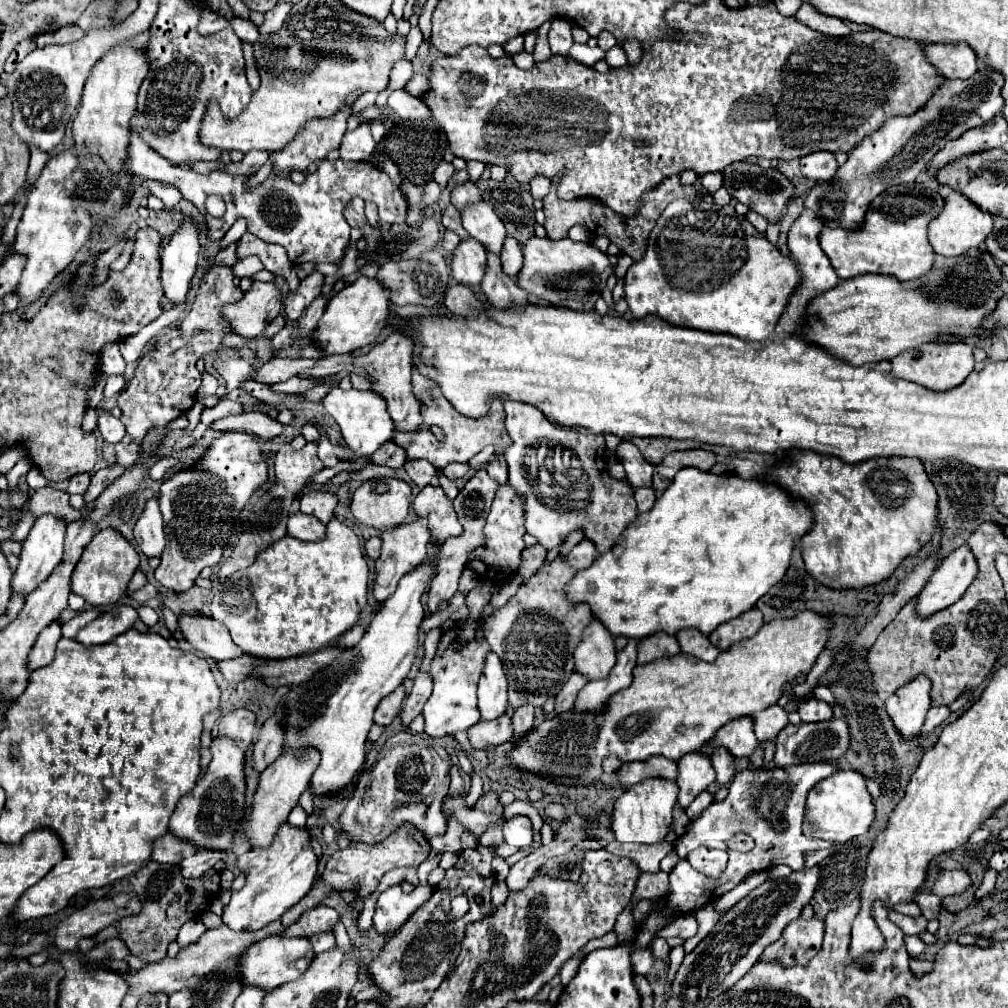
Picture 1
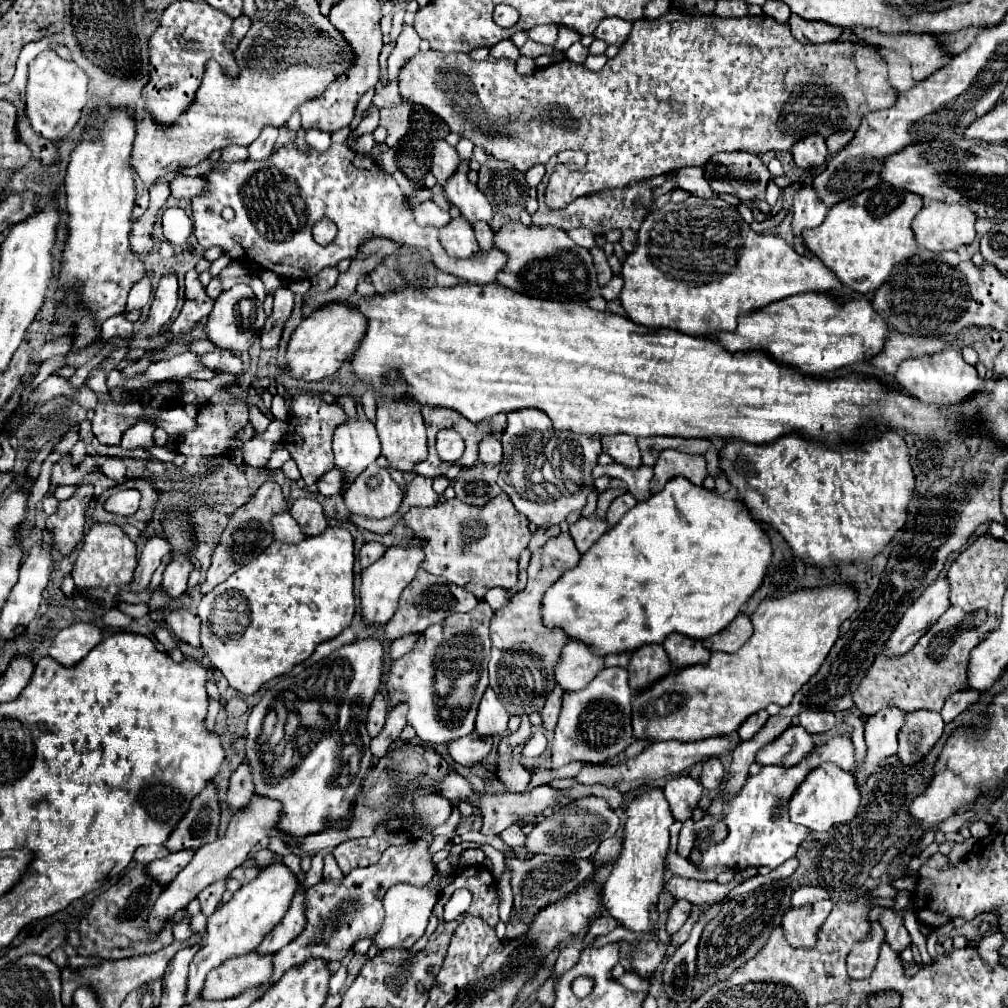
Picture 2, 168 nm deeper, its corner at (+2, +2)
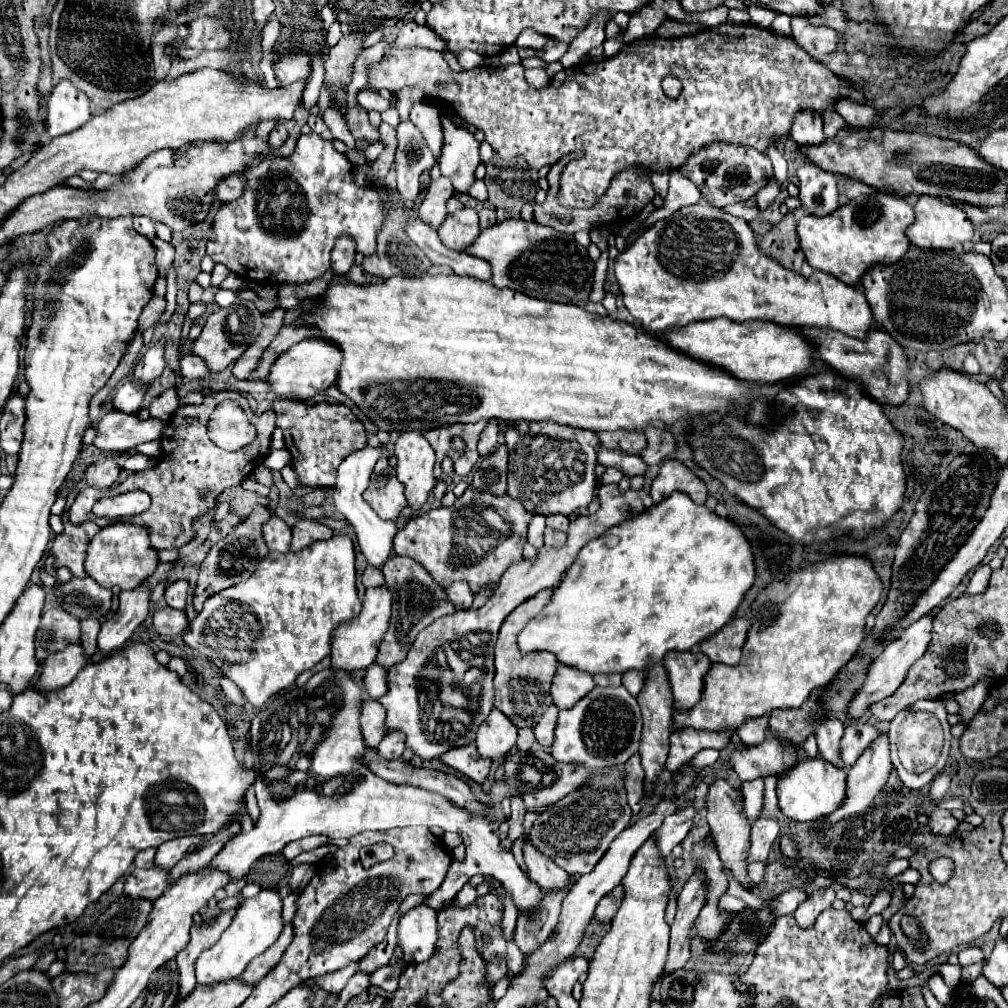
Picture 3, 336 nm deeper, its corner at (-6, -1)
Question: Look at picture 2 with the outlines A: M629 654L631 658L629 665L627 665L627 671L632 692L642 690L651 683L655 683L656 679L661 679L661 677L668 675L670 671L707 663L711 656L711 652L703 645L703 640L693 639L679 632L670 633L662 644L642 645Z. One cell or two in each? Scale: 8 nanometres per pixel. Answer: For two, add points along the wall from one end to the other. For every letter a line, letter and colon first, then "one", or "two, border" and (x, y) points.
A: two, border (662, 643), (662, 646), (669, 655), (672, 670)

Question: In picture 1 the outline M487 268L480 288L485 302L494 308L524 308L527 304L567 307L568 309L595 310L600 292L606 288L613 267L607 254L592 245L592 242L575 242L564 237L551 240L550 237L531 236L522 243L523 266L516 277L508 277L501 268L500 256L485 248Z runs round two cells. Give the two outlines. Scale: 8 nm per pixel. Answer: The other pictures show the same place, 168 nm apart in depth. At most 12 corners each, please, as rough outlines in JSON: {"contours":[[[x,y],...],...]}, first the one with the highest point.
{"contours":[[[569,237],[522,243],[528,304],[595,310],[614,273]],[[485,248],[487,268],[480,288],[494,308],[524,308],[525,289]]]}

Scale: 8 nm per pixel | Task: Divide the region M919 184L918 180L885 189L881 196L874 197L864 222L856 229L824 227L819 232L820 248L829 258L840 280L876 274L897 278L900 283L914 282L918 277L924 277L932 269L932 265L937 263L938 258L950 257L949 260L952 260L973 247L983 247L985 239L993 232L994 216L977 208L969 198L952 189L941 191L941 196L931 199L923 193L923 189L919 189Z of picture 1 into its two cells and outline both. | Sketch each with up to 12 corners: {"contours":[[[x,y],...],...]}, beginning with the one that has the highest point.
{"contours":[[[918,180],[874,197],[856,229],[824,227],[840,280],[914,282],[937,263],[944,209]],[[958,191],[929,222],[936,256],[981,249],[994,216]]]}

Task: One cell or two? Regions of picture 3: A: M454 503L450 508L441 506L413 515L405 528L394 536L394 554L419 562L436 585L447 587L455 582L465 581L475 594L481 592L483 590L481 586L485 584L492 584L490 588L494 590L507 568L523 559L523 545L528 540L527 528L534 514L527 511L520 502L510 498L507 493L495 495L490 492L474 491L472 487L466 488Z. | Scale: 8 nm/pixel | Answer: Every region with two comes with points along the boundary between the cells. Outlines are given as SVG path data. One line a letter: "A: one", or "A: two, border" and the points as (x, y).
A: one

